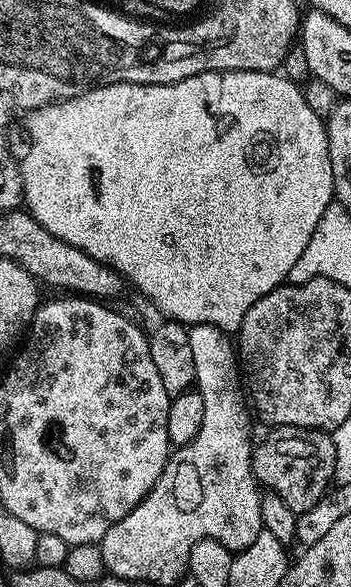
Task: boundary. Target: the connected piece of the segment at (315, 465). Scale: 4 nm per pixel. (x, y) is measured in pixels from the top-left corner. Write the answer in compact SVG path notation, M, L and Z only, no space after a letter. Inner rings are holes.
M280 425L270 430L271 434L263 442L254 446L251 454L251 466L255 479L260 486L274 491L278 497L296 515L309 511L327 493L335 475L335 444L331 442L331 433L322 429L302 429Z

